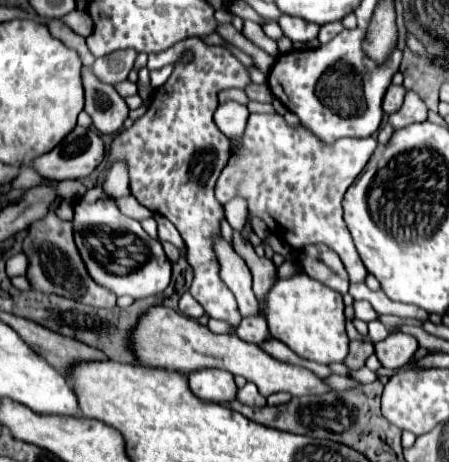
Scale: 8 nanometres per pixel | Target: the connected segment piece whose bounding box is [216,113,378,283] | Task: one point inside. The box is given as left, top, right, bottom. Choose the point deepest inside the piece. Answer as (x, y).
(295, 183)

